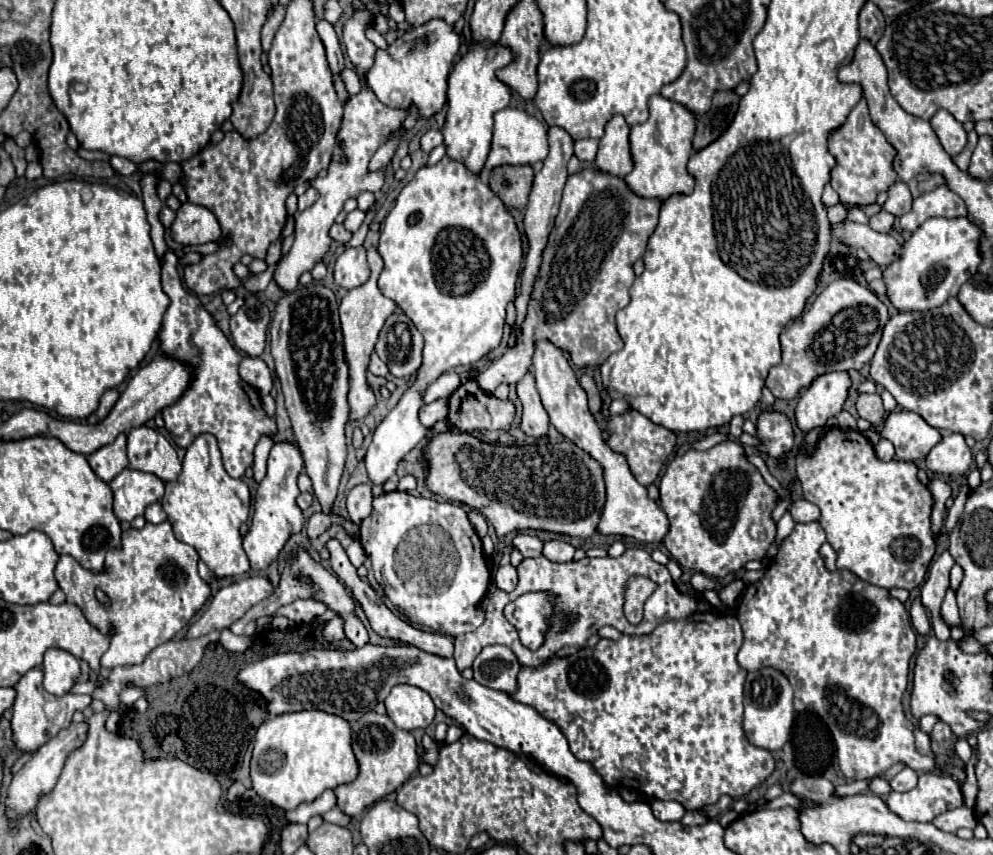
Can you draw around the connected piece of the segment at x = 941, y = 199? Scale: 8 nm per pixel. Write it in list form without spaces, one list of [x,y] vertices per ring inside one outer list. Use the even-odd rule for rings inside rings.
[[[939,186],[933,192],[919,196],[913,202],[913,208],[899,218],[899,226],[903,232],[915,232],[925,220],[935,216],[961,218],[967,216],[967,208],[955,192],[951,192],[947,186]]]

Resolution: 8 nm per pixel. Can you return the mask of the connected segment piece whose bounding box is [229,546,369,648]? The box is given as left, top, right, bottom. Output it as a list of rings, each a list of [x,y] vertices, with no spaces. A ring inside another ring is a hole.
[[[293,546],[293,548],[291,548],[291,556],[289,556],[289,560],[287,560],[287,564],[285,564],[285,568],[283,568],[283,572],[281,572],[281,580],[279,580],[277,588],[273,590],[273,594],[271,594],[267,600],[263,600],[263,602],[259,602],[257,606],[253,606],[243,618],[239,618],[237,622],[233,622],[233,624],[229,626],[229,630],[231,630],[233,634],[239,634],[239,636],[249,636],[249,634],[255,632],[255,620],[257,620],[257,618],[261,618],[261,616],[271,616],[279,606],[291,604],[291,602],[295,602],[295,600],[299,600],[299,598],[303,598],[303,600],[313,598],[313,600],[319,600],[319,602],[327,604],[327,608],[333,610],[333,612],[343,620],[345,636],[347,636],[357,648],[361,648],[361,646],[365,646],[365,644],[369,642],[369,634],[367,634],[365,624],[355,616],[353,596],[349,594],[349,590],[345,588],[345,584],[343,584],[333,572],[325,570],[325,566],[309,554],[309,550],[307,550],[305,546]]]

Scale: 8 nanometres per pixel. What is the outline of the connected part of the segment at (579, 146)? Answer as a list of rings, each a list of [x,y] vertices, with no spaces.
[[[593,138],[577,140],[577,142],[575,142],[575,156],[577,156],[581,162],[593,162],[593,158],[595,158],[595,154],[597,154],[597,146],[599,146],[599,142],[593,140]]]

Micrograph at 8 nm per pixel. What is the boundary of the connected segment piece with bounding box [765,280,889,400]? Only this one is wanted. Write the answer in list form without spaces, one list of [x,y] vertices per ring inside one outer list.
[[[835,280],[827,284],[811,308],[779,336],[783,362],[769,370],[765,386],[775,398],[793,400],[803,388],[811,386],[815,376],[861,370],[873,358],[887,320],[887,306],[869,288],[855,280]]]

